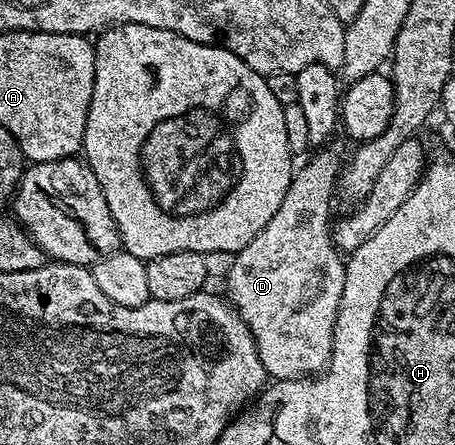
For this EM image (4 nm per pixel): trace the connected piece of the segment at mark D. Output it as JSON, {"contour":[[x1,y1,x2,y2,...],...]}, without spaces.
{"contour":[[320,148,315,151,316,154,312,159,309,160,308,163,305,164,304,167,297,169,292,176,292,183,290,184,290,188,286,192,286,196,282,200,282,208,278,208,278,212,274,212,274,216,270,220,270,224,266,224,266,228,262,228,262,232,258,232,258,236,254,236,254,240,250,240,250,244,246,244,246,248,242,248,241,250,237,250,235,253,236,259,234,260,234,268,230,268,230,272,228,273,226,279,226,285,228,285,228,291,226,291,226,297,229,302,231,302,233,308,235,308,239,314,240,318,243,320,246,325,248,325,248,331,252,334,252,339,254,340,254,344,256,345,256,351,258,352,258,356,262,360,262,364,264,365,264,373,267,375,269,379,272,380,283,380,285,378,303,378,305,376,315,376,327,367,328,361,330,360,330,356,332,355,332,341,334,340,334,324,336,323,336,317,338,316,338,304,342,300,342,288,346,284,346,276,344,275,344,267,346,265,345,259,342,257,341,251,338,249,335,242,332,240,332,226,330,223,333,221,334,213,332,214,332,198,334,202,334,195,338,190,338,179,340,177,340,171,342,169,342,158,339,158,338,155,335,154,334,151,328,150,329,148]]}

